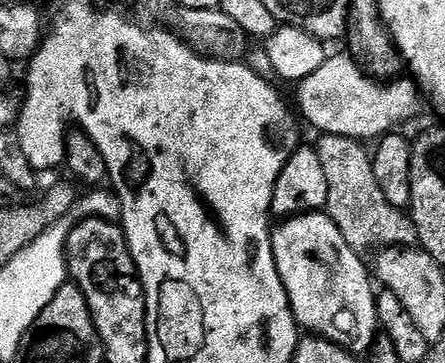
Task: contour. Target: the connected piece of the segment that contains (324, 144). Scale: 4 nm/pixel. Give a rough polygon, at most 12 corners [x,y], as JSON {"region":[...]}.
{"region":[[362,142],[314,144],[325,213],[360,253],[410,248],[415,224],[389,205]]}

